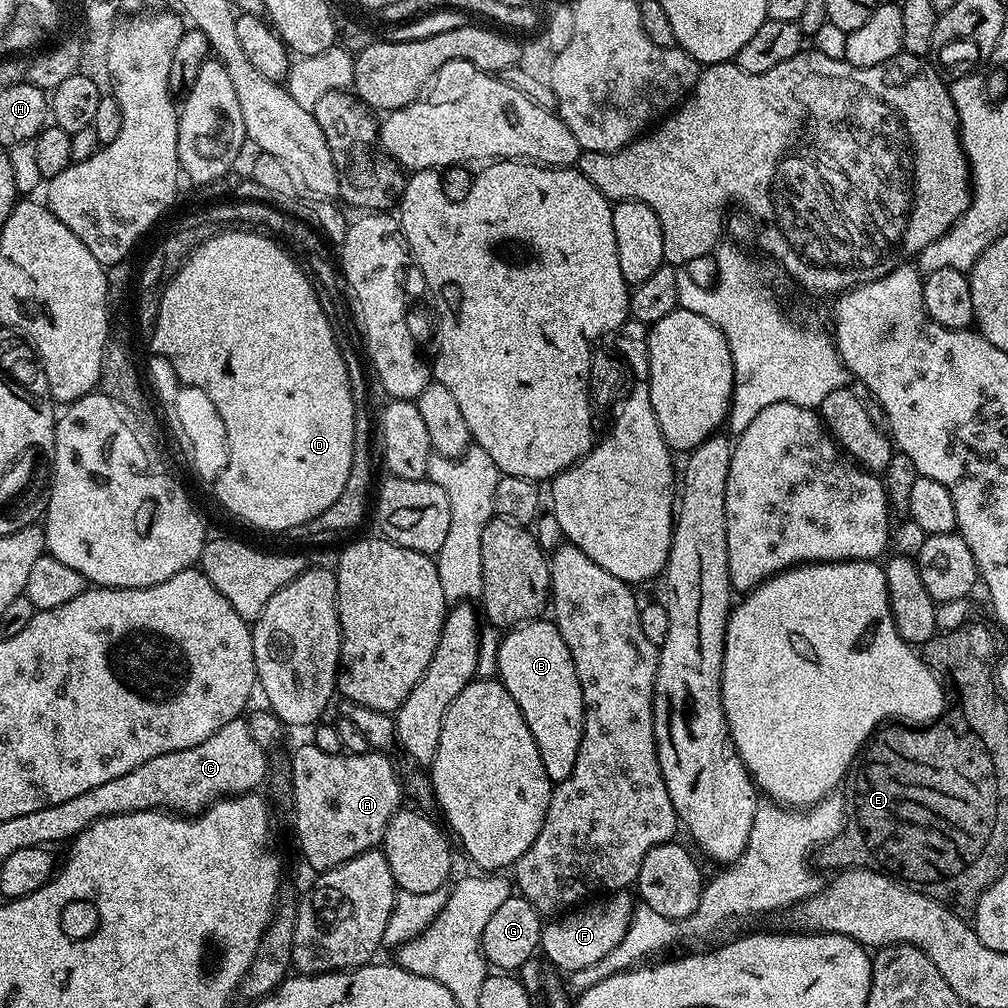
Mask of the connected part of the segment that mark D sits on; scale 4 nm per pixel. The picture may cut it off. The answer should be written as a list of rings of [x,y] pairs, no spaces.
[[[243,230],[217,231],[205,242],[205,244],[199,244],[199,246],[193,250],[192,255],[184,261],[184,265],[172,275],[172,281],[165,286],[164,293],[160,299],[158,318],[156,319],[156,325],[150,330],[150,336],[152,336],[151,351],[158,355],[162,355],[169,360],[170,365],[176,371],[176,376],[181,384],[190,387],[197,387],[198,390],[204,390],[206,394],[209,395],[210,401],[217,408],[217,412],[222,418],[222,424],[225,427],[225,438],[228,439],[228,461],[226,462],[225,468],[221,470],[220,476],[215,479],[214,487],[216,487],[216,496],[220,499],[221,506],[224,507],[230,515],[237,516],[238,519],[245,520],[246,523],[253,524],[256,528],[265,528],[268,532],[284,532],[287,528],[289,531],[294,530],[303,524],[309,524],[311,520],[318,518],[318,514],[322,514],[322,510],[334,506],[334,498],[338,498],[338,494],[342,494],[342,490],[346,486],[346,478],[350,478],[350,466],[352,465],[352,459],[354,458],[354,434],[356,433],[356,410],[358,406],[352,397],[350,378],[348,377],[348,371],[346,370],[346,362],[342,362],[340,347],[336,341],[335,334],[332,333],[330,322],[326,318],[326,314],[318,302],[316,291],[312,289],[311,282],[306,278],[306,274],[301,270],[299,264],[293,260],[287,248],[280,247],[275,240],[272,240],[269,236],[261,236],[259,232],[246,232]]]

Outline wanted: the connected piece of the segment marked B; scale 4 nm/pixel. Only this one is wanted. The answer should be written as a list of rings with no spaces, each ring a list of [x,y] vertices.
[[[548,618],[518,624],[503,636],[504,641],[494,652],[498,679],[510,690],[514,702],[518,702],[548,777],[554,782],[570,778],[584,733],[584,699],[574,658],[555,623]]]

